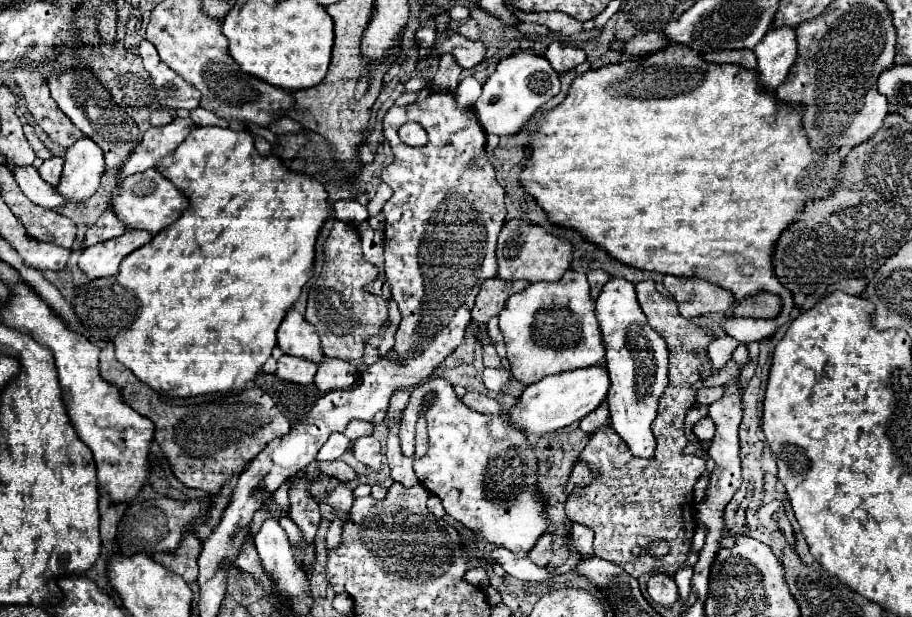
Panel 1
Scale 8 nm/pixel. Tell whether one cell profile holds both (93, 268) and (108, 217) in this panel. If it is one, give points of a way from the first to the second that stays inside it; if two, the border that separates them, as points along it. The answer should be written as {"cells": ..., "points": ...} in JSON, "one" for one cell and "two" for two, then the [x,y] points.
{"cells":"two","points":[[84,249],[109,241],[110,239],[120,237],[120,235],[123,235],[127,230]]}

